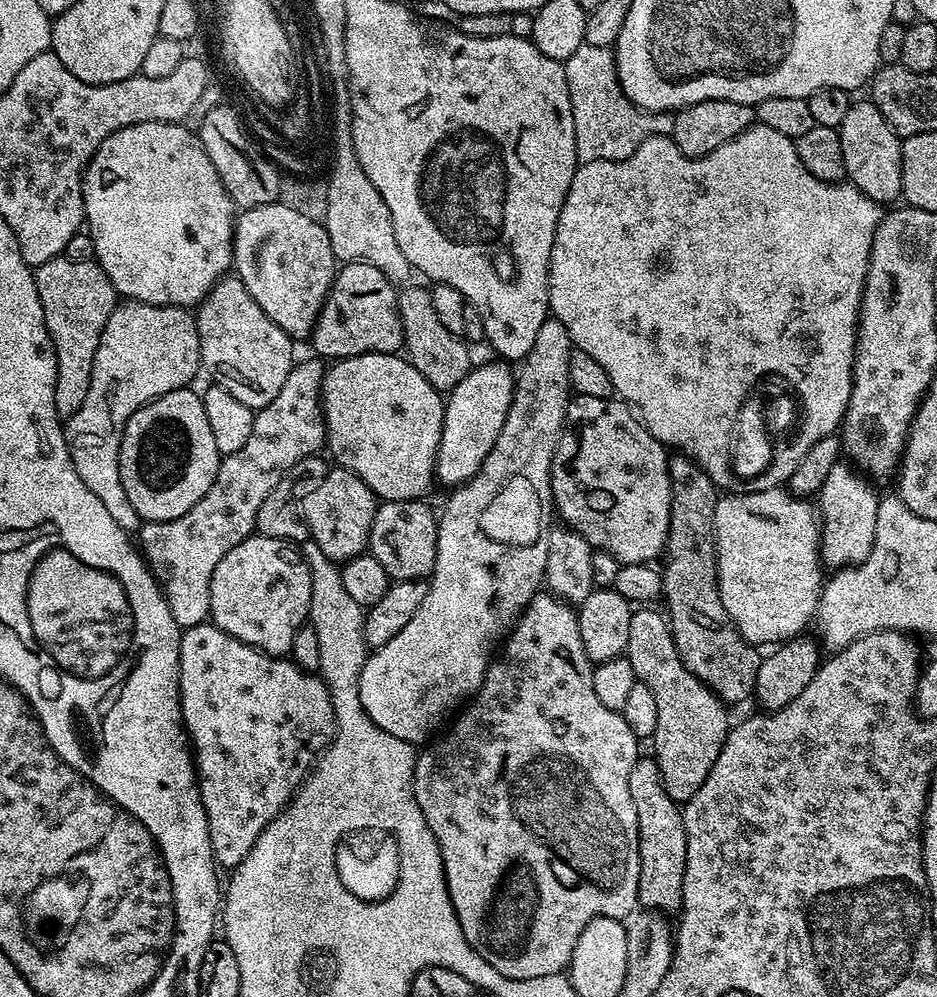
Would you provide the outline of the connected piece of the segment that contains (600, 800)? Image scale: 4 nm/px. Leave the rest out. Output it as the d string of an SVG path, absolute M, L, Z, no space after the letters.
M551 594L533 596L520 613L519 620L507 633L507 640L504 653L501 656L499 653L489 663L488 672L484 675L484 685L455 717L456 725L441 740L433 739L427 745L429 748L417 755L412 785L418 810L422 810L426 826L430 826L430 830L434 830L434 838L438 838L450 902L454 906L454 914L462 926L462 932L466 934L466 942L470 942L470 946L474 946L478 954L482 954L482 958L486 958L486 962L490 962L490 966L498 970L498 974L506 974L508 980L521 980L563 973L572 963L574 946L578 946L582 930L594 918L605 916L623 921L637 911L640 851L638 814L634 810L634 798L630 798L630 770L636 765L641 752L636 745L639 744L638 738L634 730L626 726L623 715L614 710L606 710L606 706L602 706L598 699L598 694L594 694L594 664L584 649L577 609L573 605Z

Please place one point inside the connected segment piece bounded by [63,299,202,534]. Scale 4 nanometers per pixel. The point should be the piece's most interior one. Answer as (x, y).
(147, 350)

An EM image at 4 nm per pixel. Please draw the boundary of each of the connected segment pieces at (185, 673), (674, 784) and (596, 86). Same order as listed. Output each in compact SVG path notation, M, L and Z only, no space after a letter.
M205 622L180 633L180 713L194 749L212 857L221 869L234 869L262 830L296 795L314 761L332 743L336 735L332 695L319 675L304 672L291 659L267 656Z
M640 606L633 611L630 618L626 655L630 664L634 666L637 681L645 684L654 693L654 699L658 705L658 726L650 737L650 744L656 747L654 759L660 767L666 794L670 794L670 798L677 802L687 802L694 794L698 794L698 786L702 786L702 782L706 782L714 762L718 762L718 754L728 737L729 709L724 701L716 697L698 677L690 674L690 670L686 670L672 637L671 623L666 619L663 611L655 612L650 607L652 606Z
M582 45L578 50L574 50L574 54L570 54L570 58L563 61L564 73L566 74L566 82L570 90L570 102L574 110L574 138L576 139L576 158L580 164L586 162L598 162L599 160L625 160L630 158L630 154L634 154L634 150L638 150L638 146L642 146L642 142L651 136L671 136L674 130L674 115L671 112L642 112L635 104L631 104L626 98L626 94L622 90L622 86L618 82L618 74L616 73L616 58L611 47L603 48L602 46Z

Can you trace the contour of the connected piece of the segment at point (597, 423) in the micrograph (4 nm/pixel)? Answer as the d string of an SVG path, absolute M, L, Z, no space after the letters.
M589 396L569 399L564 427L556 437L556 449L552 455L552 502L555 511L567 527L590 542L592 549L610 553L621 565L651 565L665 555L668 542L672 505L669 459L665 445L649 434L637 413L623 400Z

